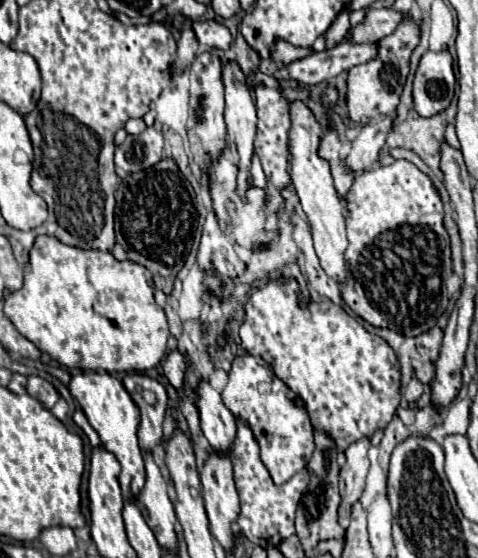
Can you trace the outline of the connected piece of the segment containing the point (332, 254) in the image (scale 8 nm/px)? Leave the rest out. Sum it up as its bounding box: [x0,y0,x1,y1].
[289,101,347,283]

